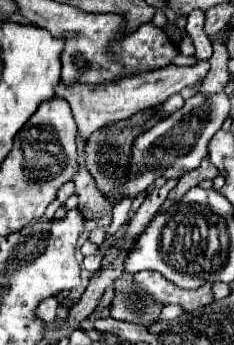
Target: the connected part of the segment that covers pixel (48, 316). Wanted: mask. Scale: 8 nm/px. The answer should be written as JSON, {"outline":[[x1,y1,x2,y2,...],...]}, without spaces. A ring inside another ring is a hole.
{"outline":[[48,298,48,300,44,300,44,302,38,306,36,314,38,314,44,322,54,322,54,320,56,320,56,310,58,310,58,300,56,300,56,298]]}

